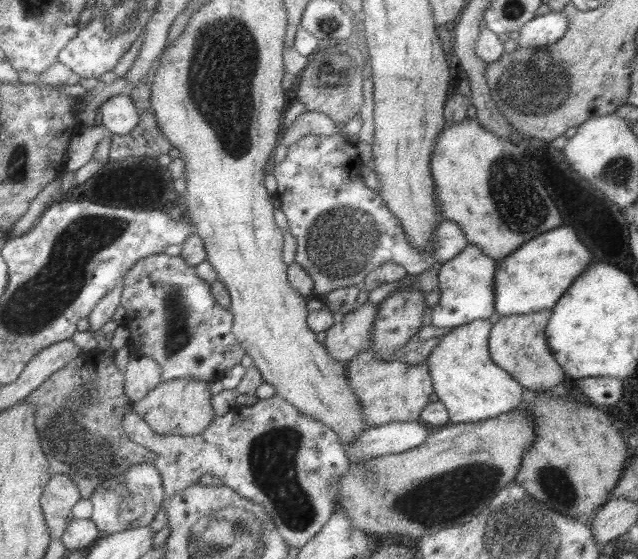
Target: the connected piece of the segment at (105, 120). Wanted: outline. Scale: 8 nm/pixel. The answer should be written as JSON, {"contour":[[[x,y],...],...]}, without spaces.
{"contour":[[[118,93],[109,96],[98,106],[101,125],[107,134],[128,134],[139,121],[139,114],[129,93]]]}

